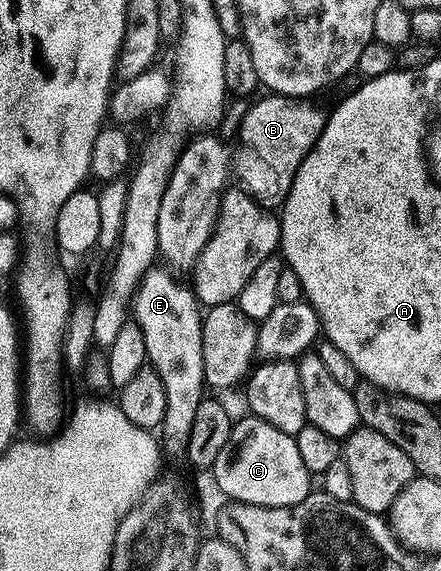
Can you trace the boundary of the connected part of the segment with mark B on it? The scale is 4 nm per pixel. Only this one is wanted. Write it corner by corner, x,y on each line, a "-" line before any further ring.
268,94
267,97
255,102
245,113
240,125
239,135
242,141
253,149
256,157
264,165
239,165
233,169
234,176
238,177
238,184
263,208
277,209
282,206
288,195
289,187
297,173
297,167
304,161
321,131
326,125
326,114
321,113
310,100
304,98
285,97
279,94

